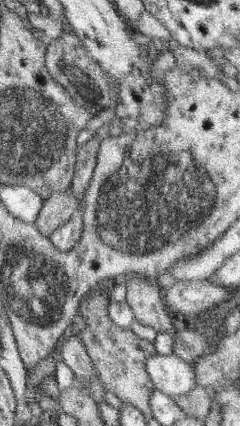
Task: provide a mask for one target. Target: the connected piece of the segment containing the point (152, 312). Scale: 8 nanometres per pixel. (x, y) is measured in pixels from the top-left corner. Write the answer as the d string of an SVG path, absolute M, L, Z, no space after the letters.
M129 275L125 285L127 286L125 300L134 313L134 320L142 326L154 328L157 333L176 332L171 315L163 302L162 288L153 278Z

